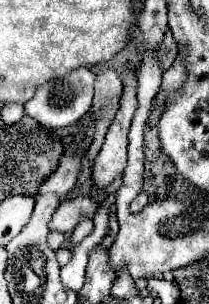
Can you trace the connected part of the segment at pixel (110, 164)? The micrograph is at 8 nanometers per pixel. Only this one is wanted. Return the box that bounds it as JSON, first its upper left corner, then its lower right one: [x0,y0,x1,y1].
[93,71,137,189]

